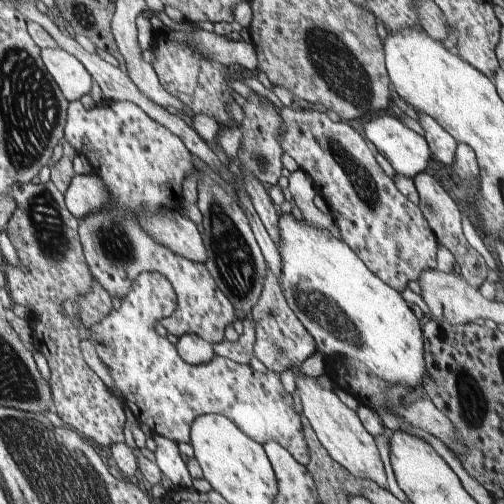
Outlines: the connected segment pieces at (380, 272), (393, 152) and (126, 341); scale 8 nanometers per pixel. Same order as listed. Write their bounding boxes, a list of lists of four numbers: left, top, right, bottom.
[[274,108,437,293],[363,112,432,179],[88,273,311,466]]

